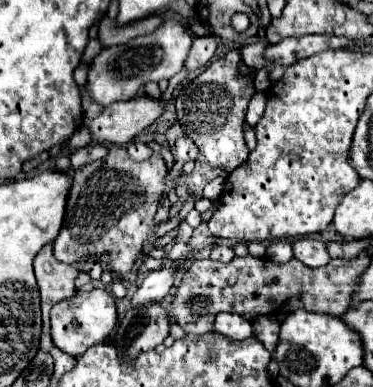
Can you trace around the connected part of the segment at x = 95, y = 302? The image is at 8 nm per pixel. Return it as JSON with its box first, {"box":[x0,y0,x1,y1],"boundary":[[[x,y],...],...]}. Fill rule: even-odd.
{"box":[50,290,118,356],"boundary":[[[90,290],[88,294],[76,294],[72,298],[66,298],[64,302],[58,302],[50,312],[50,334],[56,348],[70,356],[82,356],[90,346],[100,344],[108,338],[108,334],[114,330],[118,320],[116,302],[114,296],[110,296],[106,290]]]}

